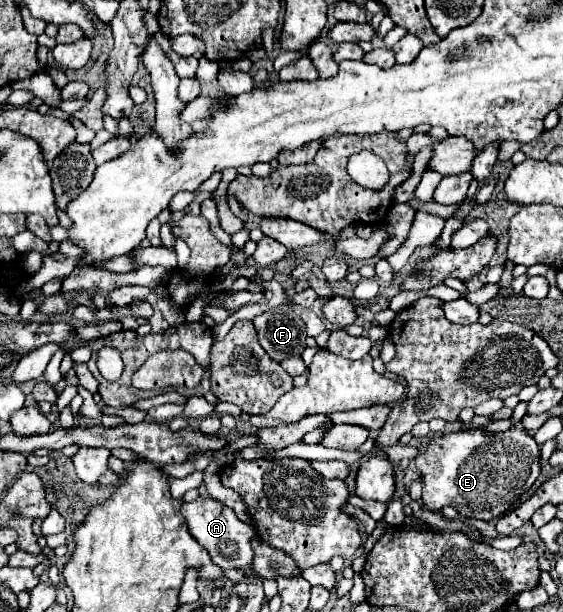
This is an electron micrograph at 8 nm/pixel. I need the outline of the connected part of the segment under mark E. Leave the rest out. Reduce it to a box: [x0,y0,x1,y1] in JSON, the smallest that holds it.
[416,429,540,521]

